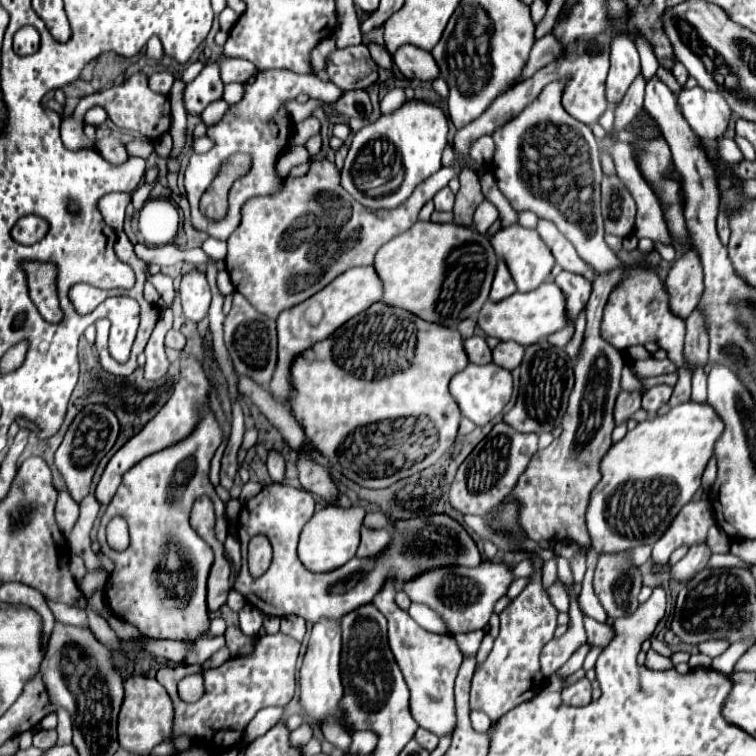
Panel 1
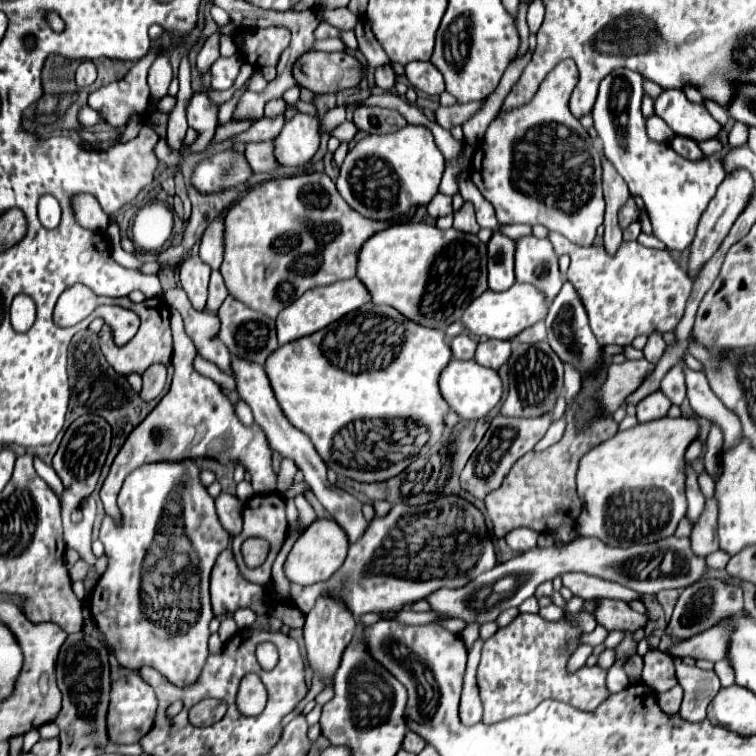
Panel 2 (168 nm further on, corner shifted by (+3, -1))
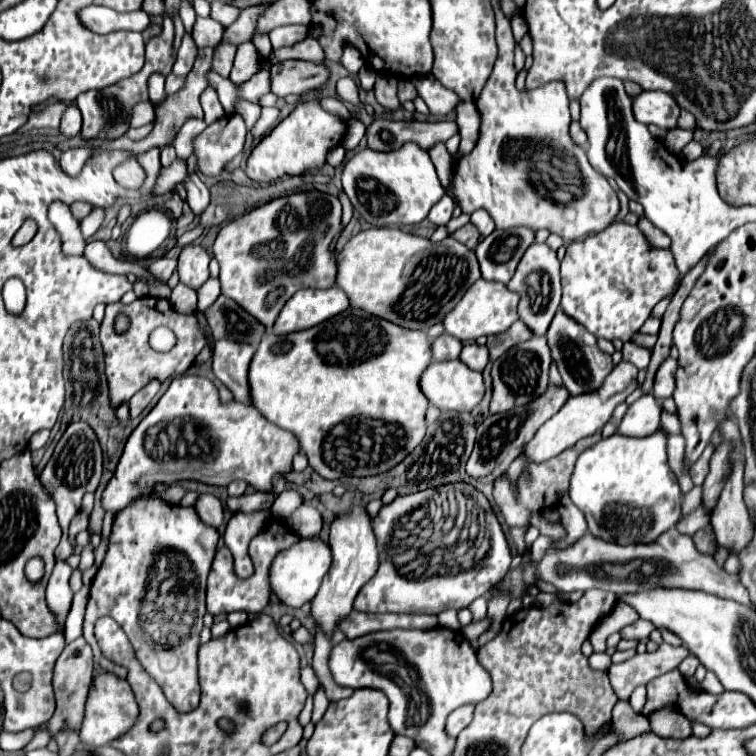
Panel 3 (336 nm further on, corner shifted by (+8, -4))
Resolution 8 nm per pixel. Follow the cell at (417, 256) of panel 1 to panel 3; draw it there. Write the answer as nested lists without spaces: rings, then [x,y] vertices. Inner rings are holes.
[[[385,226],[385,228],[361,230],[339,250],[335,286],[347,294],[351,308],[365,310],[373,316],[379,316],[409,330],[427,332],[433,324],[443,320],[443,314],[455,308],[465,290],[479,278],[481,272],[475,252],[467,250],[467,246],[463,246],[455,238],[445,238],[443,242],[433,244],[427,238],[405,234],[399,228]]]

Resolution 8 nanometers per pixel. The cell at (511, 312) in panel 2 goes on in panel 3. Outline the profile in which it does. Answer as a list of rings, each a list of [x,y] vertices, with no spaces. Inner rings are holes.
[[[479,278],[467,290],[467,294],[459,300],[459,304],[451,312],[445,314],[443,328],[445,328],[447,334],[459,338],[461,342],[477,340],[479,336],[491,336],[491,334],[507,330],[507,326],[511,326],[511,322],[515,322],[519,318],[515,314],[515,306],[517,304],[519,304],[519,294],[507,290],[505,284],[501,284],[501,282],[487,282],[487,280]]]

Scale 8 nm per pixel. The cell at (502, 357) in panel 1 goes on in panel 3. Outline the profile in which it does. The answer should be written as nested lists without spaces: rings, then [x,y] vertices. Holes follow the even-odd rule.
[[[465,344],[461,354],[459,354],[459,360],[465,362],[471,370],[477,370],[477,372],[483,372],[483,368],[487,366],[489,362],[489,352],[487,352],[487,346],[477,346],[477,344]]]

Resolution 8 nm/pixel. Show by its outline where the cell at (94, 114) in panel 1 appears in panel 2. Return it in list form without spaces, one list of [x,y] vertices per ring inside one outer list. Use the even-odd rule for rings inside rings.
[[[82,107],[80,109],[80,123],[84,125],[84,127],[92,127],[92,125],[96,125],[96,123],[100,123],[102,121],[102,117],[94,111],[94,109],[90,109],[90,107]]]

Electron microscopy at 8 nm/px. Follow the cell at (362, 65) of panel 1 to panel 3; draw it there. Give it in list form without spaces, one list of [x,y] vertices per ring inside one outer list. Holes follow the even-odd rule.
[[[285,60],[281,64],[273,64],[269,72],[271,72],[271,92],[279,98],[319,88],[329,78],[329,72],[323,64],[303,60]]]

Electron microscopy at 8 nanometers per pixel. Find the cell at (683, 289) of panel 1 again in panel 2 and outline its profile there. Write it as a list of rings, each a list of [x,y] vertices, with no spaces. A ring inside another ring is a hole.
[[[744,169],[738,171],[738,173],[732,173],[730,177],[726,177],[722,181],[722,185],[718,187],[718,191],[716,191],[714,199],[710,201],[708,209],[700,217],[700,223],[698,223],[698,229],[696,229],[696,237],[694,237],[692,245],[690,245],[690,259],[688,259],[688,275],[690,275],[690,279],[698,277],[702,267],[708,263],[708,259],[720,247],[720,243],[728,235],[732,223],[736,221],[736,217],[744,209],[744,203],[748,203],[748,195],[752,195],[752,187],[754,187],[754,181],[752,181],[750,173],[744,171]]]

